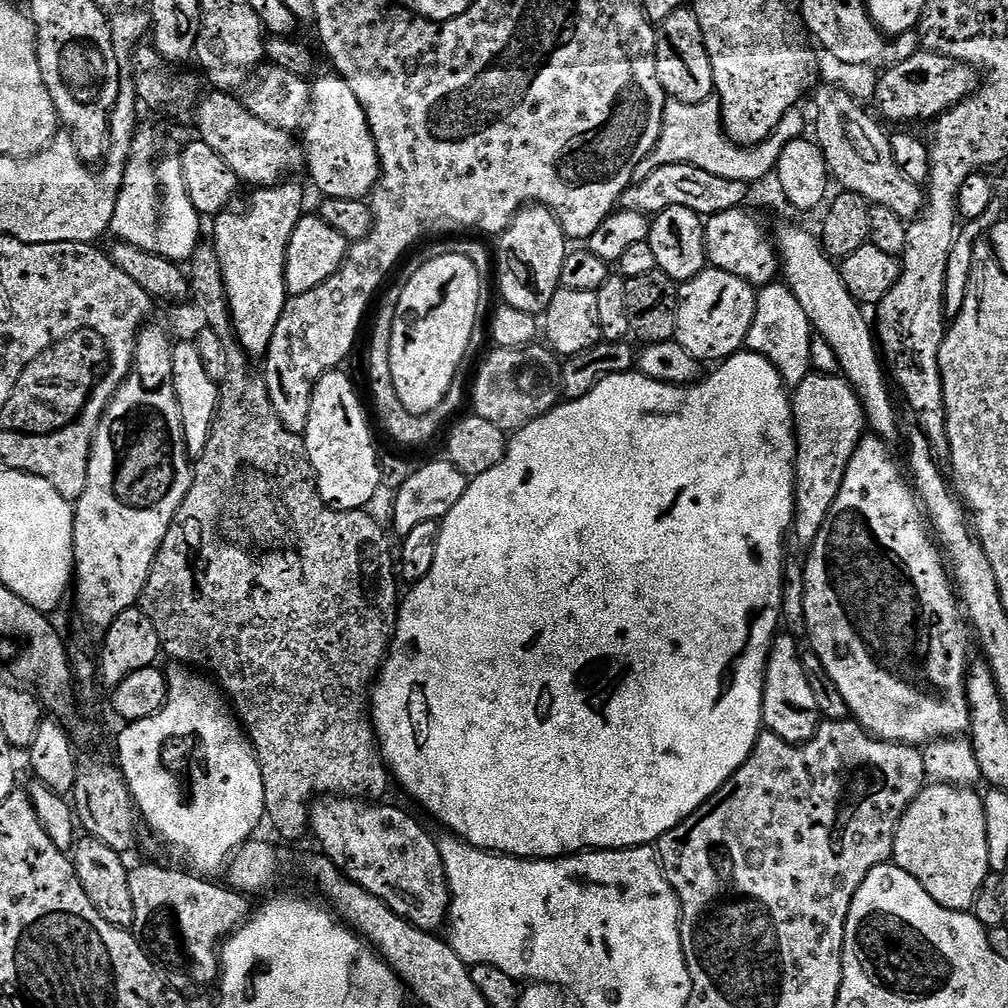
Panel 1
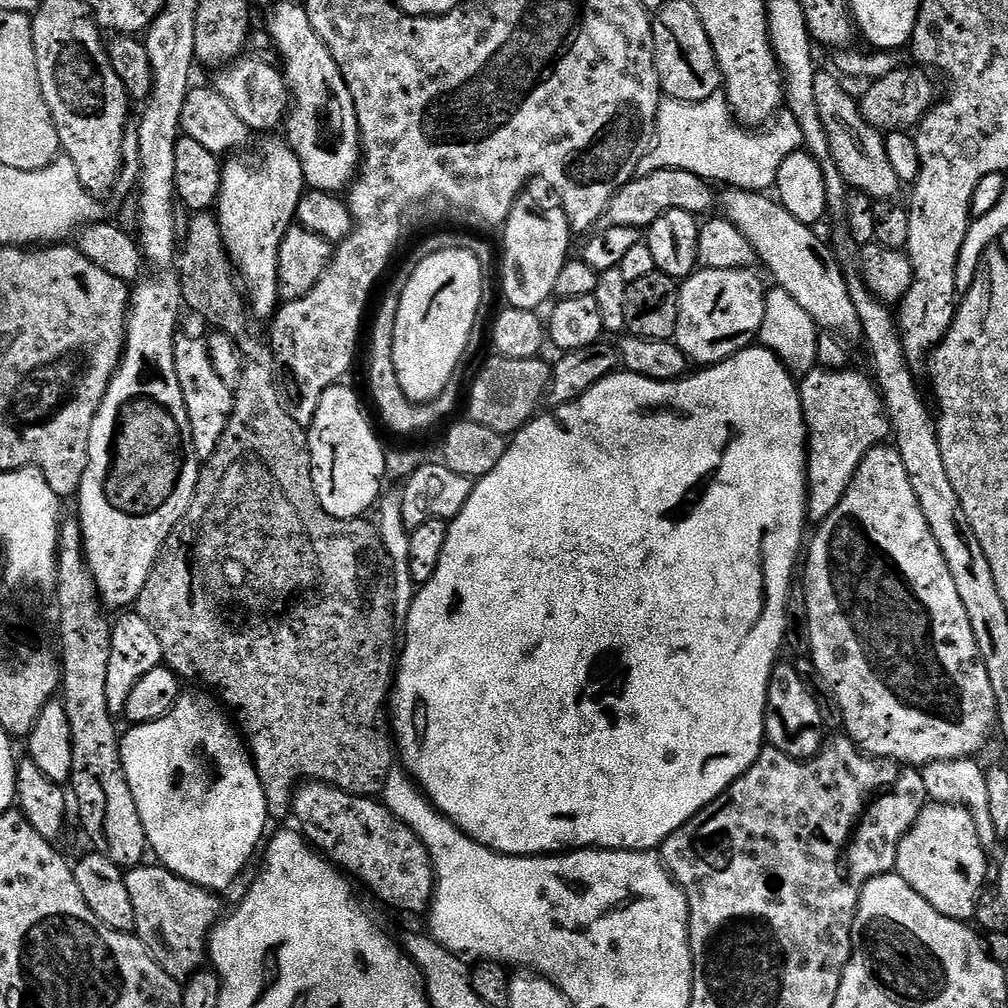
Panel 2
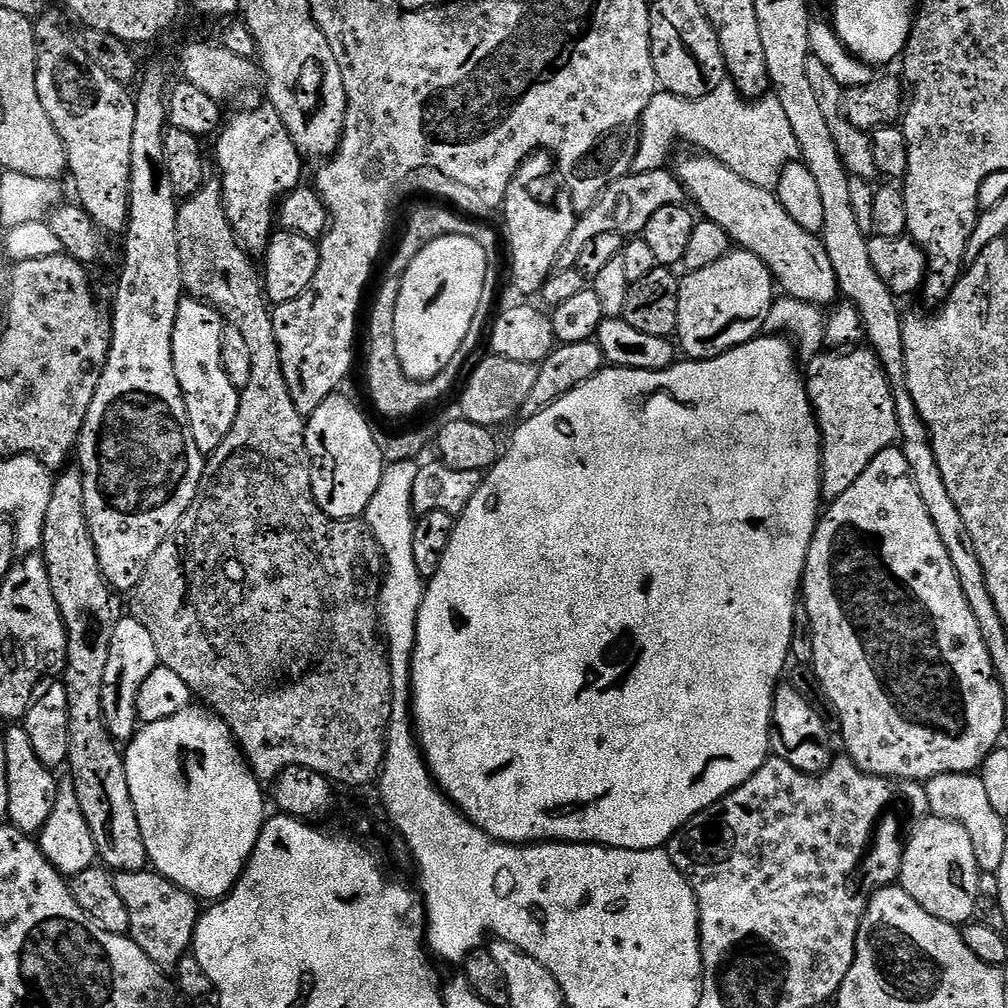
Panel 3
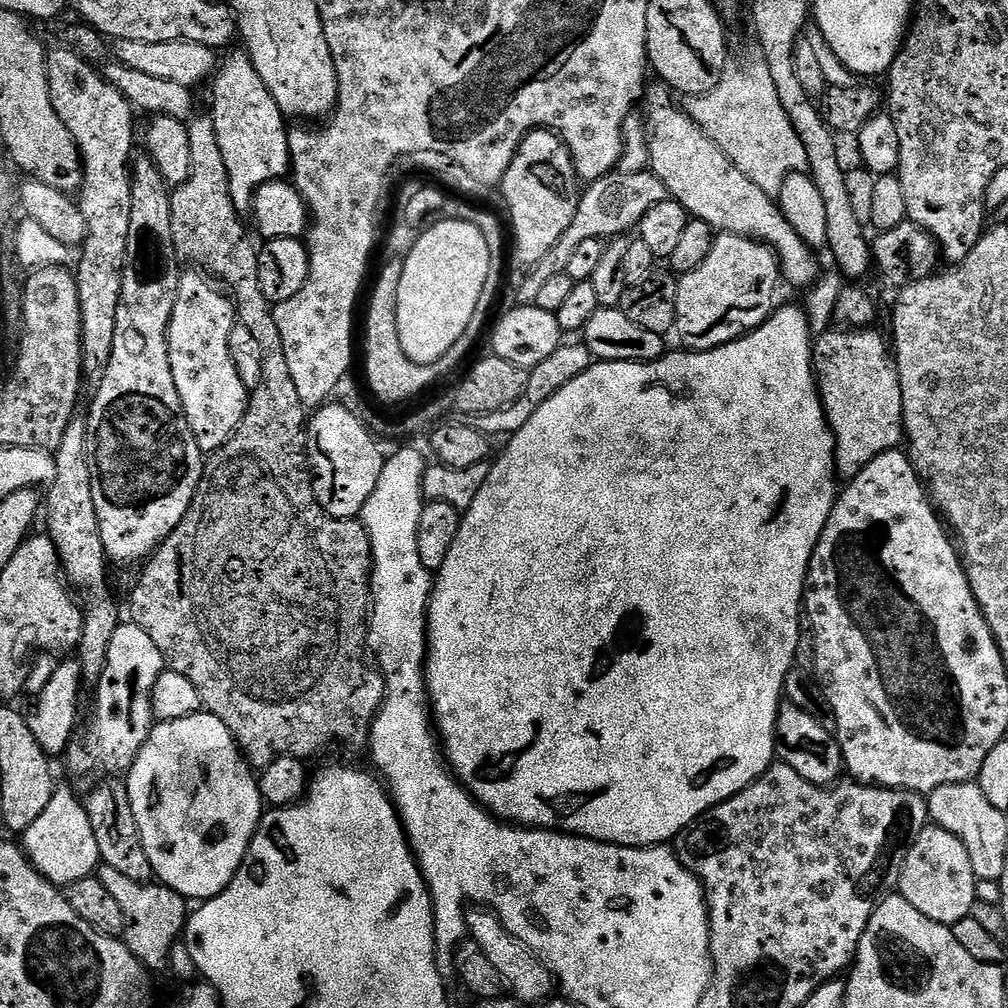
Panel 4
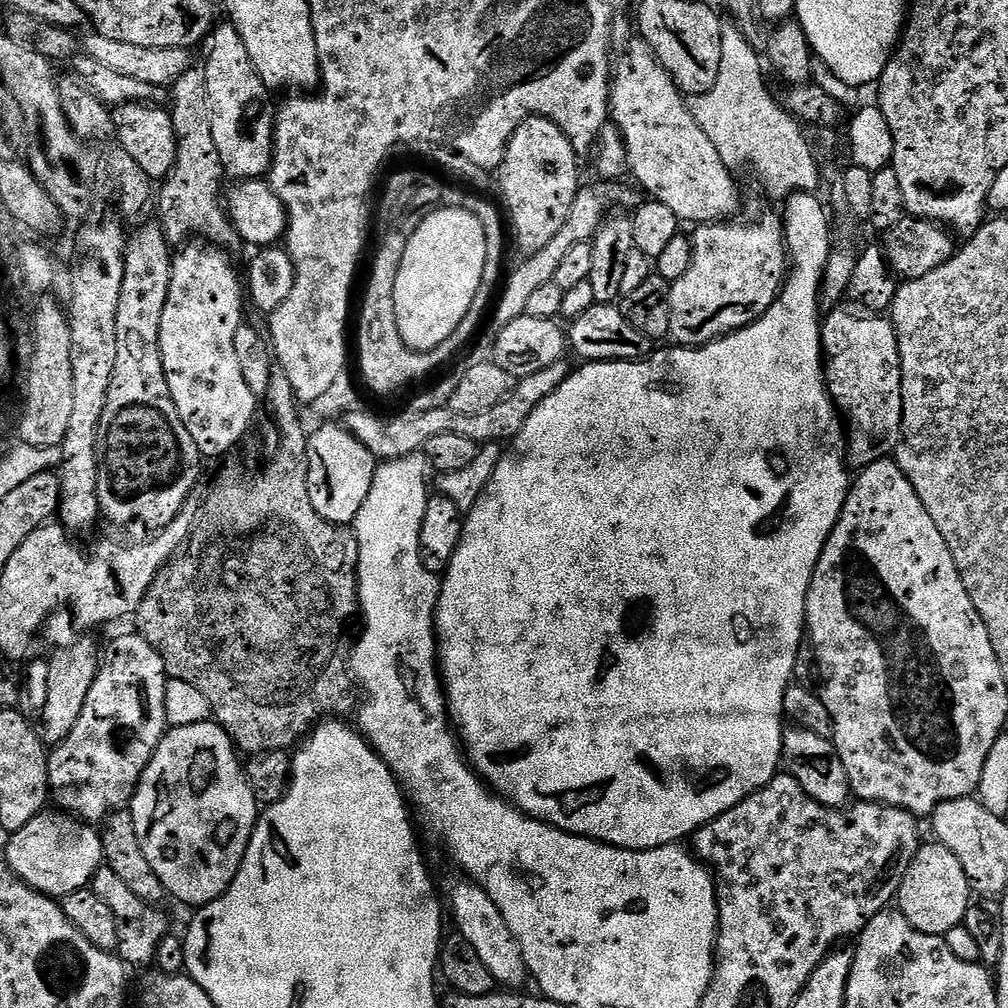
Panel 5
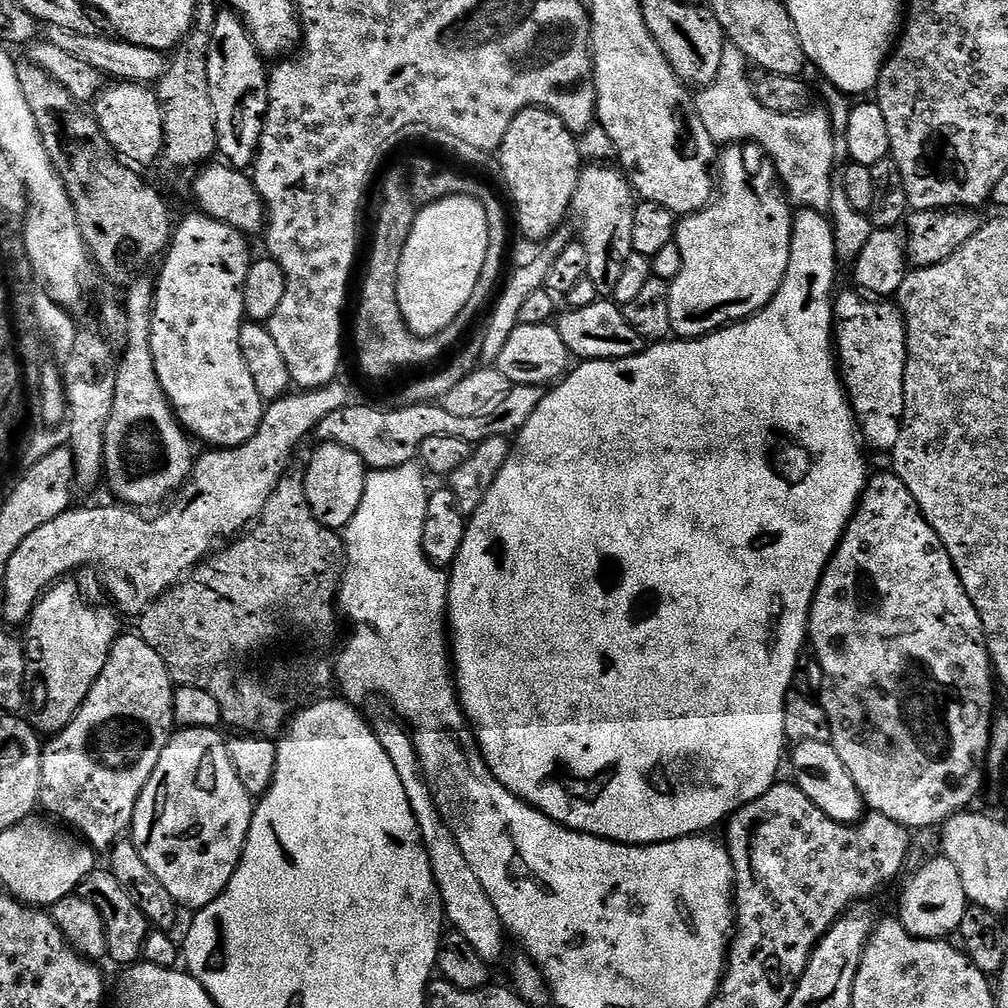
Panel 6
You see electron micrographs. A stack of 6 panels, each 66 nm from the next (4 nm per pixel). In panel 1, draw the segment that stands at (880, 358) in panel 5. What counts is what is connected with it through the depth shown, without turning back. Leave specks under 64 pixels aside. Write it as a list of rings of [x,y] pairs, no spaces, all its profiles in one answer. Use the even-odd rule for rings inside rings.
[[[809,374],[791,393],[792,421],[796,427],[796,512],[792,516],[791,535],[804,546],[818,538],[838,490],[846,466],[866,435],[864,408],[843,375]]]

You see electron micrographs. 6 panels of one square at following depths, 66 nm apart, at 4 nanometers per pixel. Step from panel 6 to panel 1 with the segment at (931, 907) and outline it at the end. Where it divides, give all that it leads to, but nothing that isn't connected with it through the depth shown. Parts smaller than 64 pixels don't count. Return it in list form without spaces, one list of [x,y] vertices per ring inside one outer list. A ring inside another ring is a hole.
[[[929,783],[902,814],[892,854],[894,863],[913,876],[934,902],[955,912],[969,911],[990,873],[981,793],[954,784]]]

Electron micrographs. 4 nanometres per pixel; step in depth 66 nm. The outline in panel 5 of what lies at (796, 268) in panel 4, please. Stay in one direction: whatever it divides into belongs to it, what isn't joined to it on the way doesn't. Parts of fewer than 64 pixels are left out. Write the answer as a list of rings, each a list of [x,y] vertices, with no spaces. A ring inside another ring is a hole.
[[[642,38],[635,39],[636,40],[629,42],[628,53],[626,53],[621,60],[618,60],[618,63],[615,65],[611,82],[612,98],[610,102],[610,120],[613,125],[616,125],[616,127],[620,129],[623,145],[628,156],[628,166],[631,178],[633,177],[637,180],[635,183],[639,185],[641,189],[644,187],[645,190],[649,192],[647,195],[651,197],[651,199],[662,202],[662,206],[670,206],[670,210],[674,210],[674,214],[682,222],[688,223],[689,220],[689,222],[692,223],[692,226],[699,226],[701,224],[715,224],[717,222],[731,221],[733,217],[735,217],[732,215],[740,208],[740,188],[736,185],[736,176],[734,175],[734,172],[723,164],[722,158],[719,157],[714,142],[710,142],[710,138],[703,132],[702,126],[695,120],[691,107],[686,103],[685,93],[680,91],[679,86],[672,80],[671,74],[660,65],[659,60],[657,60],[655,54],[652,53],[651,46]]]

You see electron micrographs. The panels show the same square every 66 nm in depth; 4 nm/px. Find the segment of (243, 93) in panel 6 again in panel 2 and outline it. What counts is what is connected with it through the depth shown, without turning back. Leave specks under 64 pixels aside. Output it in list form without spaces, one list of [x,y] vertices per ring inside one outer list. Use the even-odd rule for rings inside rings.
[[[272,138],[261,139],[264,141],[255,155],[236,154],[223,161],[220,194],[214,205],[222,242],[236,269],[248,311],[257,321],[264,322],[271,321],[282,303],[278,294],[278,250],[286,230],[293,227],[298,202],[306,191],[302,162],[287,139],[268,139]]]

